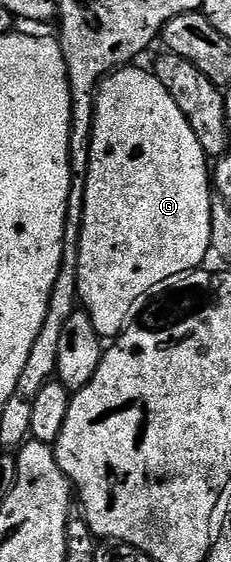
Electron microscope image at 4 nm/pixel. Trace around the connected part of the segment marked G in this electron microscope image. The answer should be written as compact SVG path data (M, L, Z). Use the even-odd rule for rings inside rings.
M132 64L120 68L114 74L107 75L99 84L95 96L95 119L91 129L91 151L89 152L89 168L87 169L87 183L85 184L85 212L83 213L83 227L79 237L79 296L78 301L82 309L86 310L89 320L93 320L93 328L104 340L114 340L123 333L125 327L132 321L137 300L141 300L157 284L165 280L176 278L182 274L190 274L192 270L200 269L212 253L211 248L211 200L213 197L213 174L209 169L207 153L201 148L197 136L193 136L193 128L189 128L189 120L177 108L173 96L165 92L165 84L157 80L157 76L150 69L138 70L138 65Z

